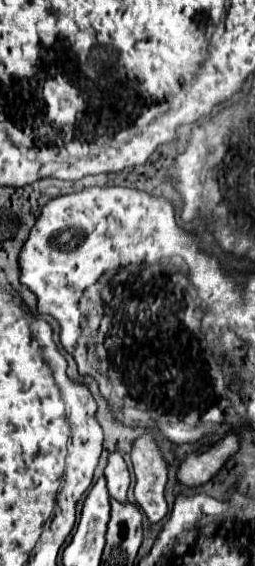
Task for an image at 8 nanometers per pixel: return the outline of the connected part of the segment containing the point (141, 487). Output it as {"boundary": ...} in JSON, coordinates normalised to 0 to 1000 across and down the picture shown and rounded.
{"boundary":[[[592,767],[537,774],[514,799],[522,830],[537,841],[529,883],[592,926],[616,926],[655,908],[639,866],[655,855],[655,820]]]}

